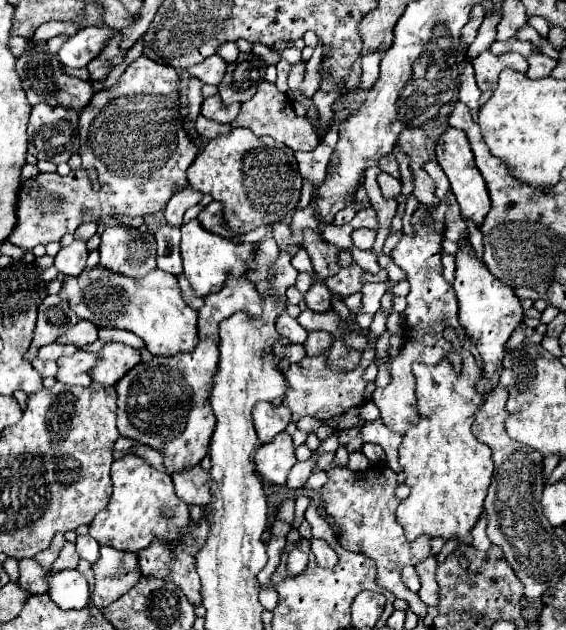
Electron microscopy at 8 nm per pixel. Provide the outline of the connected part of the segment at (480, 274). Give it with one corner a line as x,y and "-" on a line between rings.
467,239
459,241
459,251
457,251
457,269
455,269
455,293
459,299
459,323
465,327
467,335
477,343
481,359
483,359
483,373
481,379
477,383
479,393
487,393
489,389
497,387
499,383
499,375
501,375
501,359
505,355
505,343
509,339
509,335
515,331
515,327
521,323
523,319
523,309
521,309
521,301
519,297
513,293
513,289
501,281
497,281
497,277
493,277
489,273
489,269
485,267
483,261
477,259
471,243

